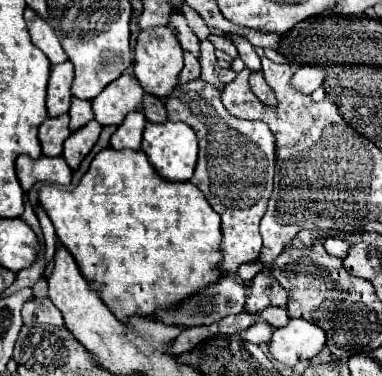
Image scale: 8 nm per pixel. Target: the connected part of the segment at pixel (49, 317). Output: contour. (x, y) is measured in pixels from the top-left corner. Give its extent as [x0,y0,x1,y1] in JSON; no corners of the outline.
[23,298,63,326]

